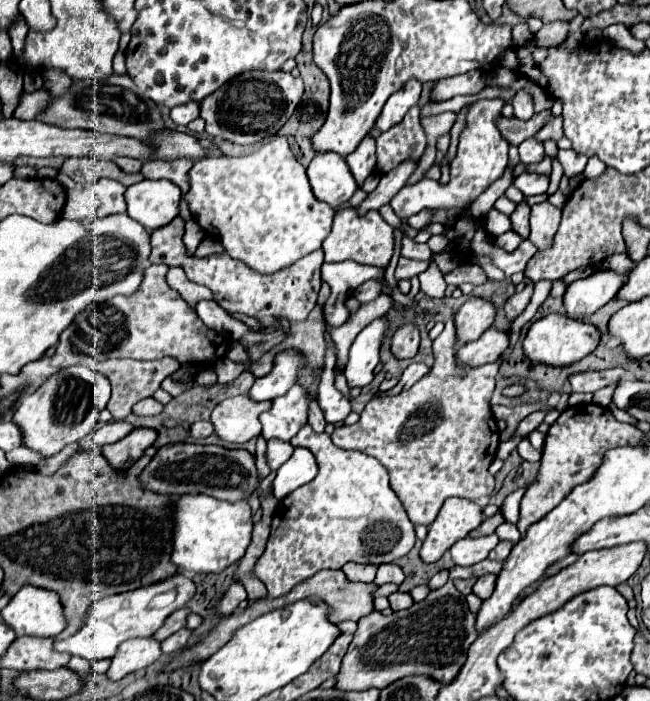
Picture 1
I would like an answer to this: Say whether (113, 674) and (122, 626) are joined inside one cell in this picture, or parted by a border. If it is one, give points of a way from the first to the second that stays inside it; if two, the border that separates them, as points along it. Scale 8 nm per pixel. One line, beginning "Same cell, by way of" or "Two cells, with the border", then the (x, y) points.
Two cells, with the border (110, 659), (112, 659), (112, 656), (116, 655), (116, 652), (118, 651), (120, 644), (123, 644), (126, 640), (152, 636)

